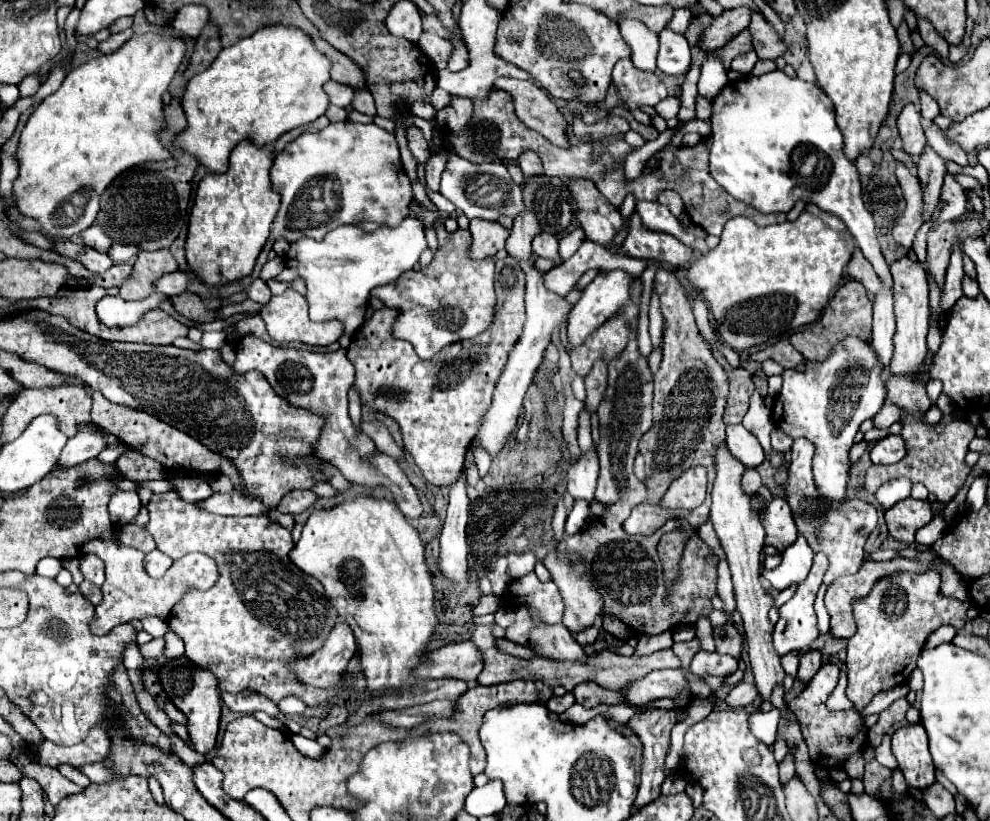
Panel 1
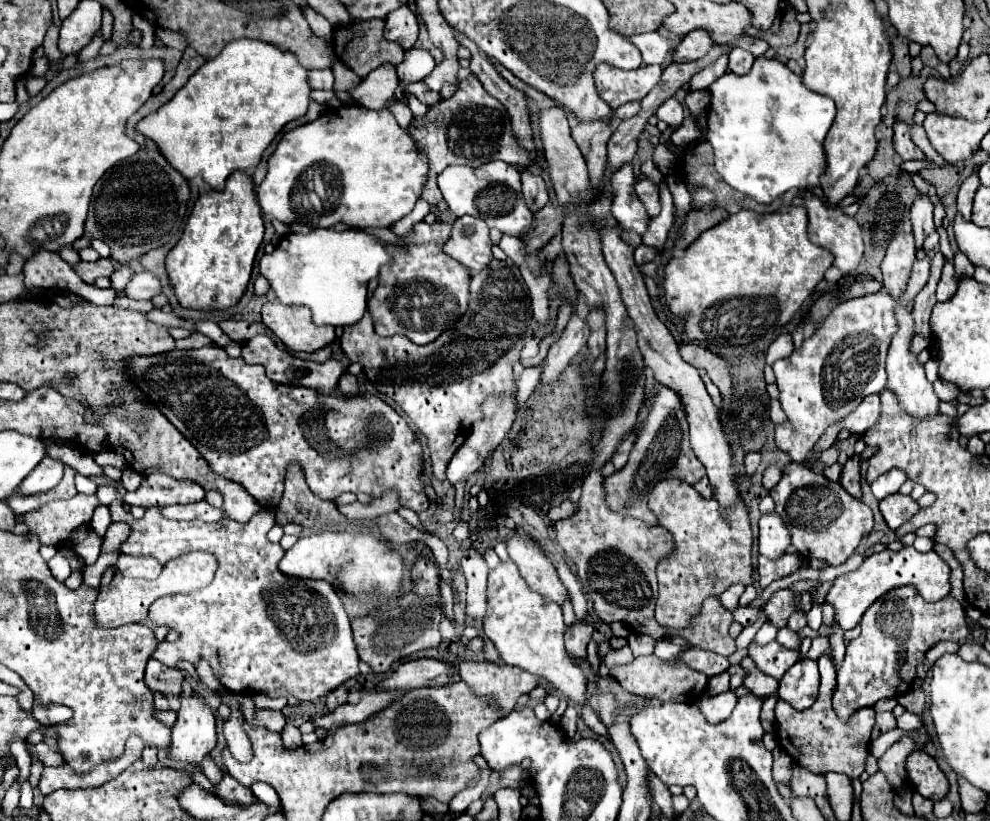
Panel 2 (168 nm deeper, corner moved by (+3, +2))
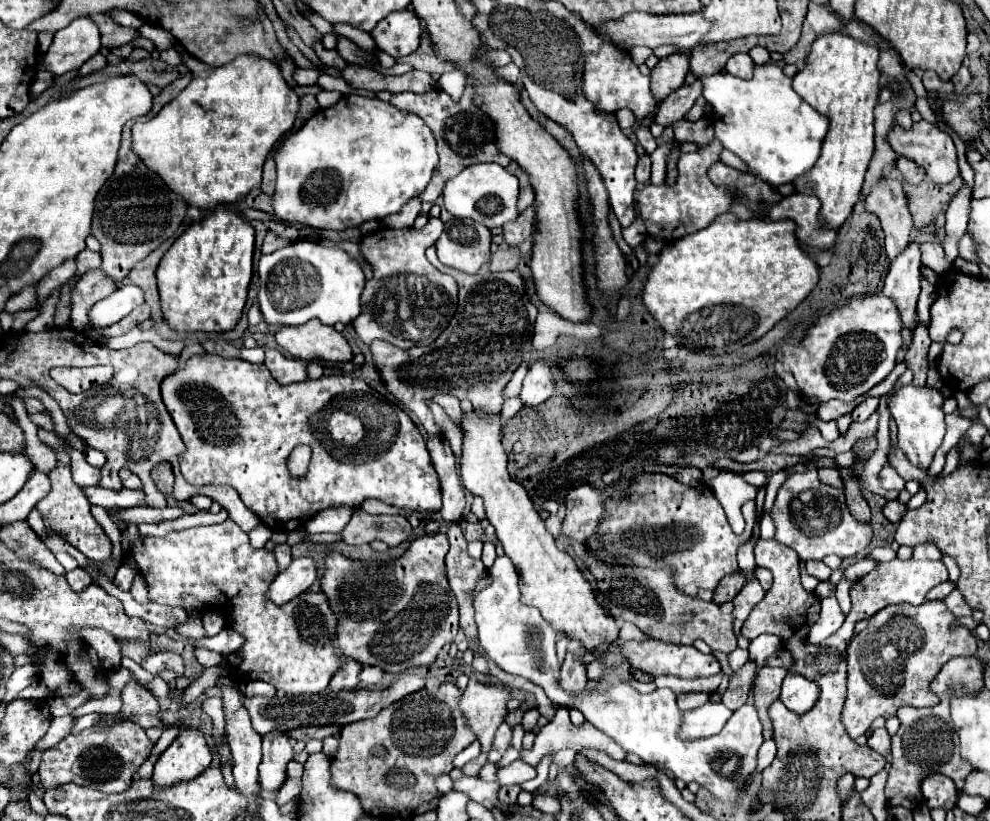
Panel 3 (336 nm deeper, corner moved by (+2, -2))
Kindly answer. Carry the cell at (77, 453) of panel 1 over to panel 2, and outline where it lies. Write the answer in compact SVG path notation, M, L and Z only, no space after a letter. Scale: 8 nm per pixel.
M52 457L42 459L42 463L30 473L30 479L22 481L20 491L26 495L32 495L32 493L42 493L42 491L54 489L62 479L64 467L66 465L58 459L52 459Z

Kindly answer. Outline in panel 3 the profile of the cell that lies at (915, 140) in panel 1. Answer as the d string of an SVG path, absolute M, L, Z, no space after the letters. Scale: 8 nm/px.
M899 157L897 163L895 163L895 167L897 167L899 173L903 175L903 181L907 181L907 183L911 183L911 185L919 185L919 183L925 179L923 169L917 167L917 163L911 163L909 159Z

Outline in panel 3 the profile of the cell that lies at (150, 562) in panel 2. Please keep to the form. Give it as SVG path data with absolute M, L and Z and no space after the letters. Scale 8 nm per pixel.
M121 565L119 571L117 571L117 575L115 575L115 579L113 579L113 583L115 583L119 589L129 591L129 587L131 587L131 583L133 583L133 577L135 577L135 571L133 571L129 565Z

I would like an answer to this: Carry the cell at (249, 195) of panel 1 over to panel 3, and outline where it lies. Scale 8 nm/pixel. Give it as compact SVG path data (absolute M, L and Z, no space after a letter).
M217 207L215 213L205 217L205 221L191 225L171 245L171 249L163 255L159 263L157 285L159 285L163 319L173 331L225 333L239 323L253 273L253 243L255 243L253 227L247 221L243 221L243 217L239 217L237 213L229 211L227 207Z

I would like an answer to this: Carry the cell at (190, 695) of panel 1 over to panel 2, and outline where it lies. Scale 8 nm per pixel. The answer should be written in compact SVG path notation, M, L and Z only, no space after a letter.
M182 695L176 725L172 727L172 747L168 755L176 761L202 761L216 747L214 711L198 695Z

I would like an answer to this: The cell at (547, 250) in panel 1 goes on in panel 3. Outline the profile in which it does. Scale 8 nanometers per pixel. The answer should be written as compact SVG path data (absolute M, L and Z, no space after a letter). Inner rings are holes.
M475 163L471 167L465 167L451 183L447 183L443 191L445 207L447 211L457 217L457 219L473 219L483 223L485 227L501 227L507 221L513 221L517 217L517 193L519 193L519 183L517 177L511 175L505 167L499 163ZM487 197L487 203L479 203L481 199ZM495 201L495 203L491 203Z

